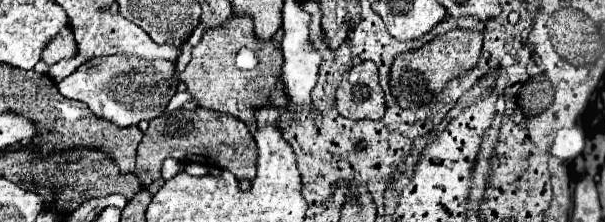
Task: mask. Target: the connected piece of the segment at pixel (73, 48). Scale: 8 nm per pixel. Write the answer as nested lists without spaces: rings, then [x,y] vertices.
[[[63,29],[55,35],[53,41],[47,43],[47,47],[43,49],[43,61],[47,65],[55,65],[61,59],[71,59],[77,53],[77,45],[75,45],[75,37],[71,33],[71,29]]]

